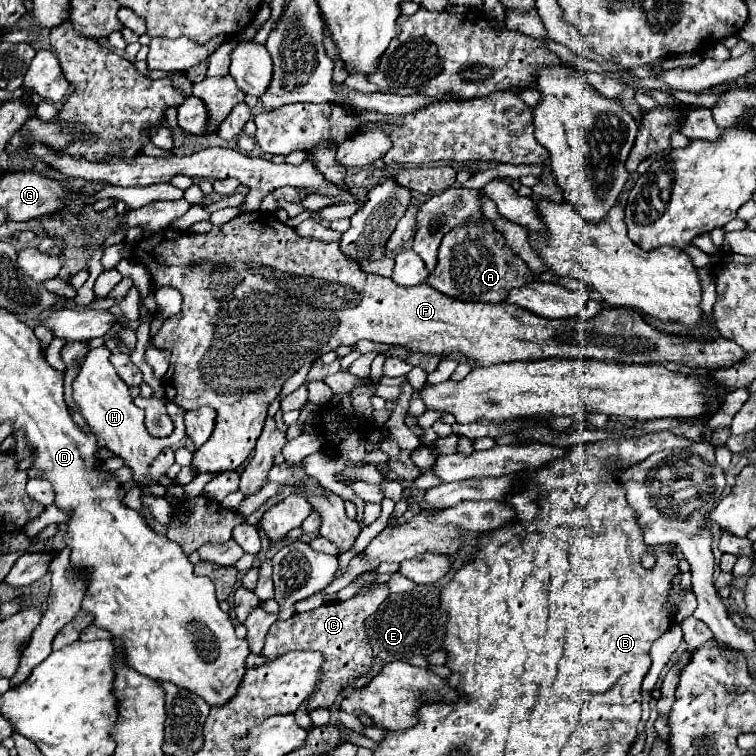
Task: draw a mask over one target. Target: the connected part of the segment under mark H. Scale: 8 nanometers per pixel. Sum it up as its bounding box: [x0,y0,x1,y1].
[73,345,186,495]

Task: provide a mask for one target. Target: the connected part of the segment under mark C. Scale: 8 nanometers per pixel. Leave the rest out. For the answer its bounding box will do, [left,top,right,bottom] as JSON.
[261,585,389,711]

